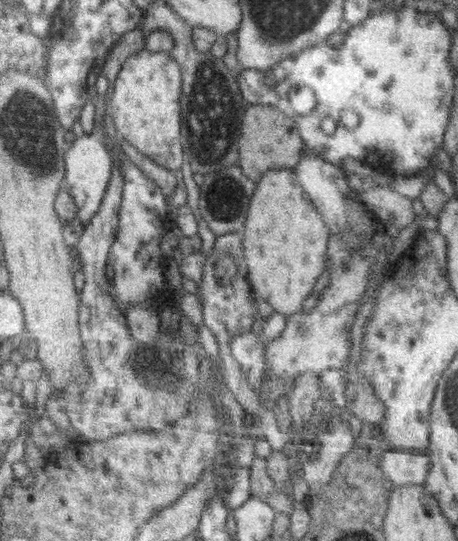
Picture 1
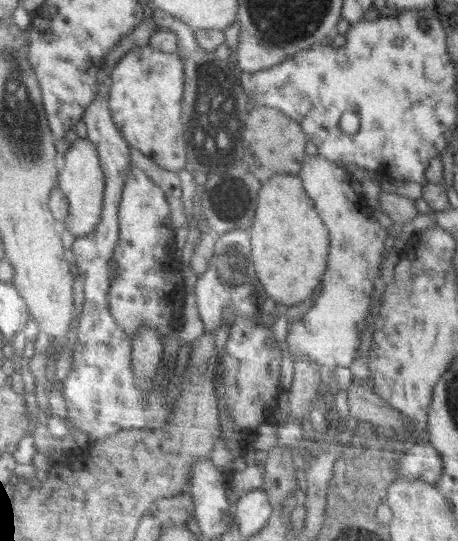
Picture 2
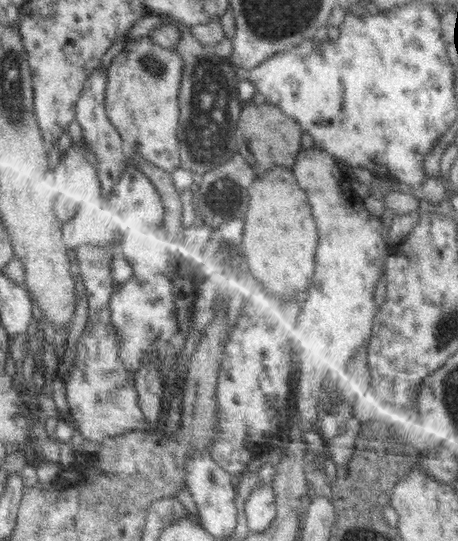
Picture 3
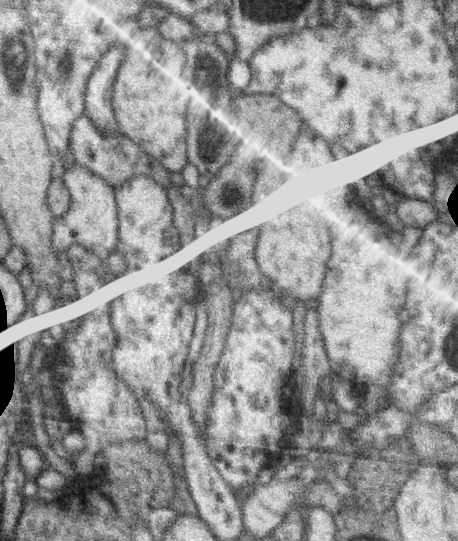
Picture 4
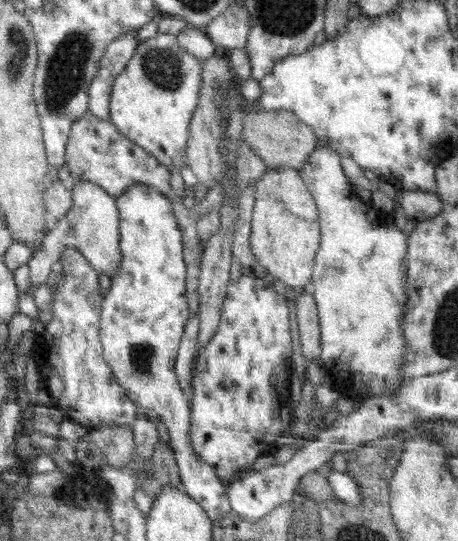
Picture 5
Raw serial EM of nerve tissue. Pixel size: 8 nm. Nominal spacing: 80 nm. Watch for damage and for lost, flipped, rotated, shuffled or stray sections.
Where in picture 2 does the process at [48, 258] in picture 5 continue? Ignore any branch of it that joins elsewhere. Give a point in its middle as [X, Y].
[82, 179]

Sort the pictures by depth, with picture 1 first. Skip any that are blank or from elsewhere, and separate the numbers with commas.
1, 2, 3, 4, 5

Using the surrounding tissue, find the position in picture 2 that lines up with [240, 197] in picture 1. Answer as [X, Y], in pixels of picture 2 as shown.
[246, 199]

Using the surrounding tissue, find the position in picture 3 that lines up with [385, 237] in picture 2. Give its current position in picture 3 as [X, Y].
[379, 234]

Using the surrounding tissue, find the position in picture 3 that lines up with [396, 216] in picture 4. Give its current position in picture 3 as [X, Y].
[389, 205]

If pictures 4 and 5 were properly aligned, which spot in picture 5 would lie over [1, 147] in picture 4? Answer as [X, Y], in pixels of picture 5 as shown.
[0, 151]

